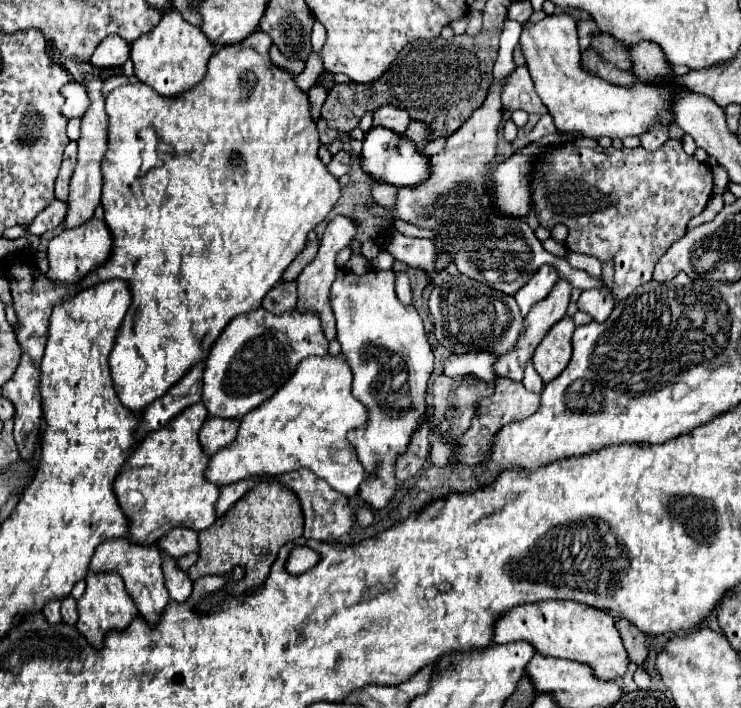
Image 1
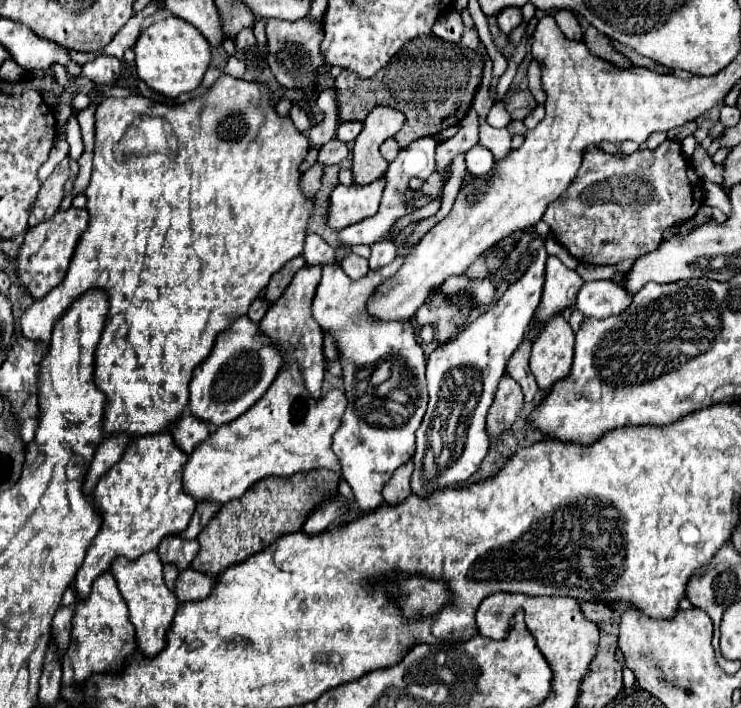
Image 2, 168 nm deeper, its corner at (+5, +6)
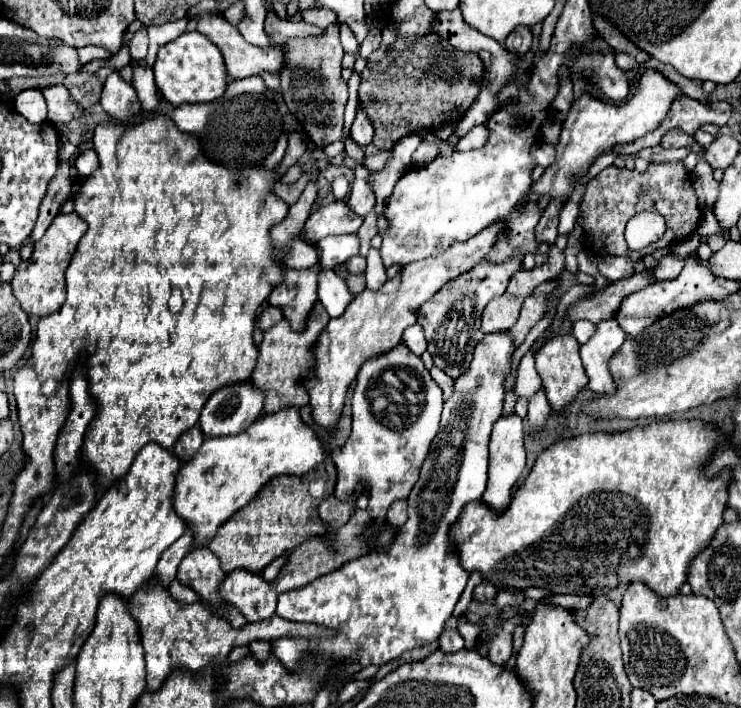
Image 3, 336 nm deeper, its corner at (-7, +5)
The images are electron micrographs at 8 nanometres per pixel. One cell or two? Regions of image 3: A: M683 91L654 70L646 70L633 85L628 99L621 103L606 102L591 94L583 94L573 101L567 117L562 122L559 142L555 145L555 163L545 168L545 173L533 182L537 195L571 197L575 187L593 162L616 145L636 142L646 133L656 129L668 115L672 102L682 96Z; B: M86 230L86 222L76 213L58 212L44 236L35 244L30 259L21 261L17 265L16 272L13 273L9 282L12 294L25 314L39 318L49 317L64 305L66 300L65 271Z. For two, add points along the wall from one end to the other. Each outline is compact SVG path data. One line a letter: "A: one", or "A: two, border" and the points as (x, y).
A: one
B: one

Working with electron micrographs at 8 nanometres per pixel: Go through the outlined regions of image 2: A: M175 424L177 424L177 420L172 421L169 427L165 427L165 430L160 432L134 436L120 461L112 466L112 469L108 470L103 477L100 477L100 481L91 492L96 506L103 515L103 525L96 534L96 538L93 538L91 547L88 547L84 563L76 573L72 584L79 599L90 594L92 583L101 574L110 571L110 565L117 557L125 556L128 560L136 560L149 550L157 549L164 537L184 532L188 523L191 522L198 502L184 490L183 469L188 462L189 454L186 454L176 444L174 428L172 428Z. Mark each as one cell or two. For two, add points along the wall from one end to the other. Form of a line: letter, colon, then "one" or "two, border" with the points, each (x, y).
A: one

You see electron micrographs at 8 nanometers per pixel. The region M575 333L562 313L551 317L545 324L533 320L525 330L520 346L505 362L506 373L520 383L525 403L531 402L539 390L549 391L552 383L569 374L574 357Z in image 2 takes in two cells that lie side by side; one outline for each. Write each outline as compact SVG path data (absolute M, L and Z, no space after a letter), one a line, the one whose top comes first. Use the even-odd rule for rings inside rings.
M562 313L556 314L543 324L539 337L532 344L529 367L539 390L549 391L552 383L569 374L574 357L575 333Z
M533 320L525 330L524 337L520 341L520 346L516 347L512 355L509 355L508 361L505 362L506 373L515 378L516 382L520 383L525 403L531 402L534 399L534 395L539 391L536 379L533 378L529 367L529 357L532 344L538 339L542 329L543 324Z

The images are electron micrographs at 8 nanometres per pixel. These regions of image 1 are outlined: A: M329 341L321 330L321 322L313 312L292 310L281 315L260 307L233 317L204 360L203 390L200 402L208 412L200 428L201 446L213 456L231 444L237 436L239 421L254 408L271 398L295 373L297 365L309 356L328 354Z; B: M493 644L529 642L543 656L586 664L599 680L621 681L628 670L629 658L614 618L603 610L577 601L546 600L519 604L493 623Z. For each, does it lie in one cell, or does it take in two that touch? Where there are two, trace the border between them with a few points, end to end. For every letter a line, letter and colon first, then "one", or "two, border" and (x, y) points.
A: two, border (208, 416), (213, 415), (237, 420)
B: one

